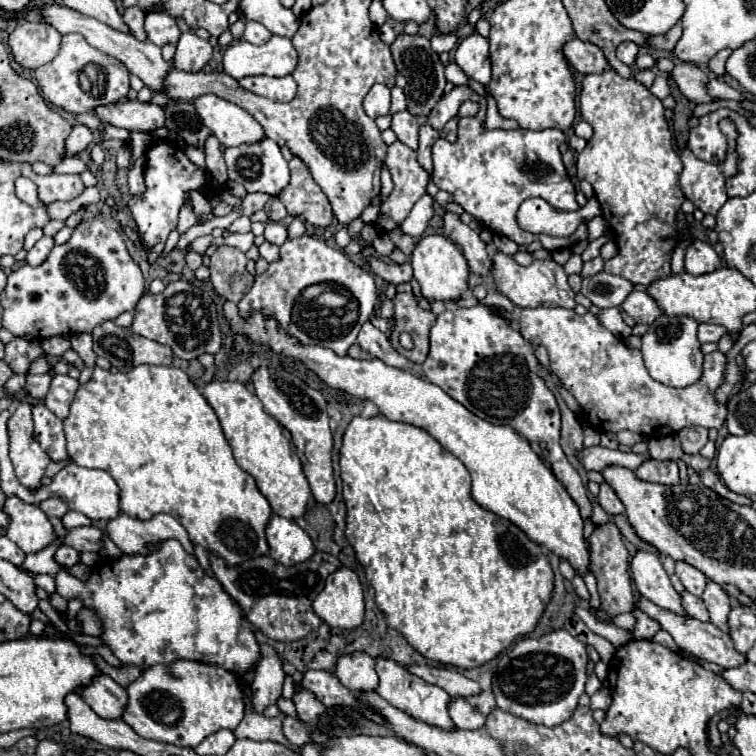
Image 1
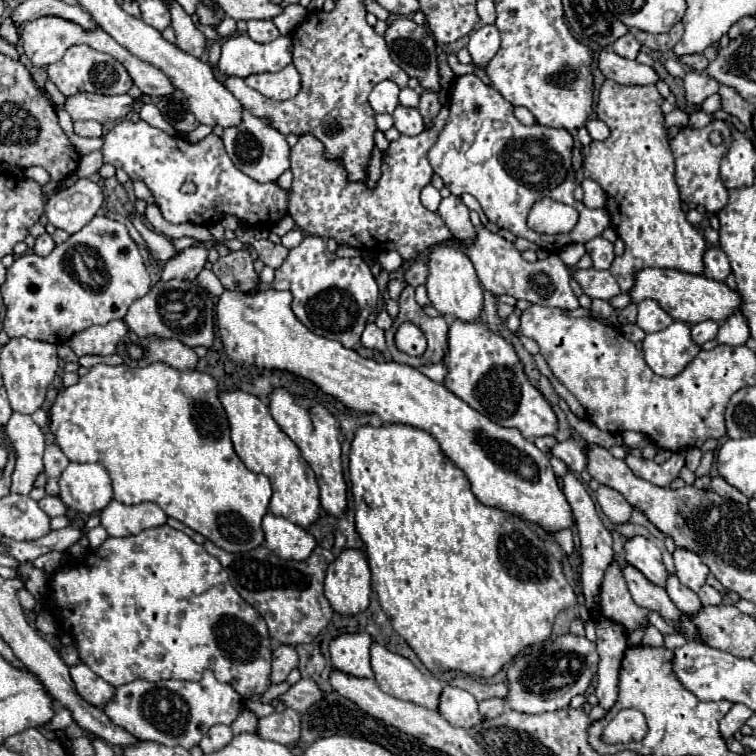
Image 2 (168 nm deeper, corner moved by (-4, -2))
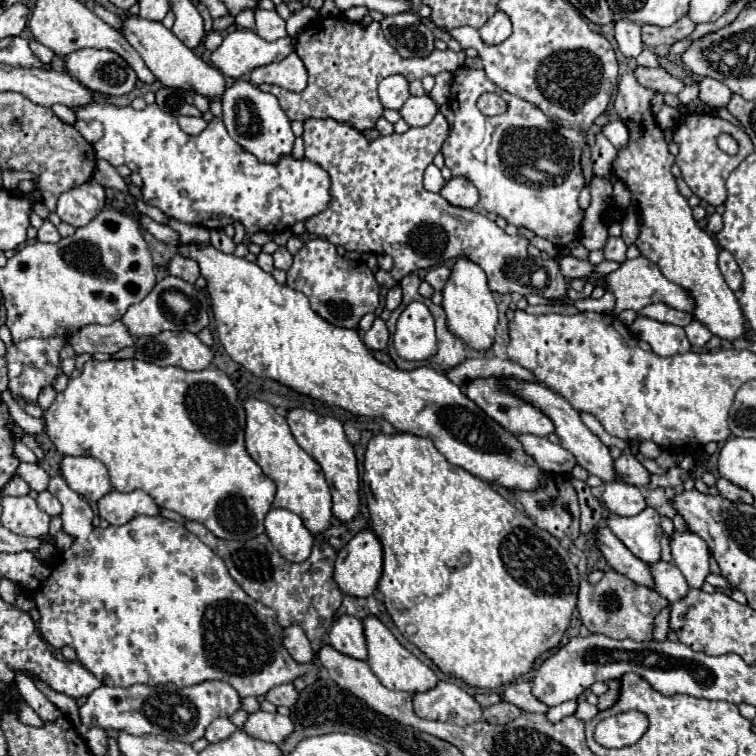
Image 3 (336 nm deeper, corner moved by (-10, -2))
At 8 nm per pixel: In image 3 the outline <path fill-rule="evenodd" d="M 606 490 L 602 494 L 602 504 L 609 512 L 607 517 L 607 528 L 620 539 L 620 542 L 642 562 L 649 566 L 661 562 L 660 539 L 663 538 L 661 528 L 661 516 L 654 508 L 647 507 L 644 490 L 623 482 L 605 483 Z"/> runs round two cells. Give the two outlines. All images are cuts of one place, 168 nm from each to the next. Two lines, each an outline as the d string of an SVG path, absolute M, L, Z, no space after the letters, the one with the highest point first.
M623 482L605 483L602 504L607 512L616 516L637 516L647 507L644 490Z
M646 507L637 516L628 518L609 513L607 528L642 562L649 566L661 562L660 539L663 538L663 530L661 516L654 508Z

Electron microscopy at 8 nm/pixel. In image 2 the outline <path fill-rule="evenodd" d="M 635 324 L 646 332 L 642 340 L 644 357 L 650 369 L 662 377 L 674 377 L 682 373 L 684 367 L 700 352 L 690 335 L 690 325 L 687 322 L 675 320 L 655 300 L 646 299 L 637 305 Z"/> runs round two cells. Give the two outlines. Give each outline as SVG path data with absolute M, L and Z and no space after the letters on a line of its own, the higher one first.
M646 299L638 303L635 324L644 330L644 332L658 332L673 323L674 318L655 300Z
M678 320L664 330L646 333L641 343L648 366L662 377L682 373L701 350L692 340L690 325Z

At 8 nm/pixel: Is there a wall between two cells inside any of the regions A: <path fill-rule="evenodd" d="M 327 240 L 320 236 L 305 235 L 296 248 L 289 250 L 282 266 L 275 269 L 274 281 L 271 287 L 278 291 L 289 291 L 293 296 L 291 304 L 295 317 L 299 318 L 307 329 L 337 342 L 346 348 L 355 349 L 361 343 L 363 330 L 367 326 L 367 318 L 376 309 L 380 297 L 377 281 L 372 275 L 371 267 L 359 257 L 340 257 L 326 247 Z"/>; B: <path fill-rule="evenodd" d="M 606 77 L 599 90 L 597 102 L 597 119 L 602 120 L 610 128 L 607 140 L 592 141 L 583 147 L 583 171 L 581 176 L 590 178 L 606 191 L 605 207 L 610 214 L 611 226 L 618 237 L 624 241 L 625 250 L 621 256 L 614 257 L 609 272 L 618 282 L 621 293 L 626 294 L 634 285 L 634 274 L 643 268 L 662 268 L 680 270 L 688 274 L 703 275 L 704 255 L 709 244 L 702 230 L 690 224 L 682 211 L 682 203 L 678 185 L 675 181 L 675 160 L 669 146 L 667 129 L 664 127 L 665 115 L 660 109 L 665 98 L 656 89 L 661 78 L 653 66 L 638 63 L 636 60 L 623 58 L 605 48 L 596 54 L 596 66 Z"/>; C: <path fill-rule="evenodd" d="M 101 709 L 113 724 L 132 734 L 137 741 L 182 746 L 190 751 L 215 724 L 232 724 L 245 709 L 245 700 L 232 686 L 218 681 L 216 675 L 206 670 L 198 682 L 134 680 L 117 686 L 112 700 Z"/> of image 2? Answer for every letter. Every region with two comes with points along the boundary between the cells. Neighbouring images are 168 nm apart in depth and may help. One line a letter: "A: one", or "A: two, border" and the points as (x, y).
A: one
B: two, border (606, 79), (609, 78), (625, 85), (654, 85)
C: one

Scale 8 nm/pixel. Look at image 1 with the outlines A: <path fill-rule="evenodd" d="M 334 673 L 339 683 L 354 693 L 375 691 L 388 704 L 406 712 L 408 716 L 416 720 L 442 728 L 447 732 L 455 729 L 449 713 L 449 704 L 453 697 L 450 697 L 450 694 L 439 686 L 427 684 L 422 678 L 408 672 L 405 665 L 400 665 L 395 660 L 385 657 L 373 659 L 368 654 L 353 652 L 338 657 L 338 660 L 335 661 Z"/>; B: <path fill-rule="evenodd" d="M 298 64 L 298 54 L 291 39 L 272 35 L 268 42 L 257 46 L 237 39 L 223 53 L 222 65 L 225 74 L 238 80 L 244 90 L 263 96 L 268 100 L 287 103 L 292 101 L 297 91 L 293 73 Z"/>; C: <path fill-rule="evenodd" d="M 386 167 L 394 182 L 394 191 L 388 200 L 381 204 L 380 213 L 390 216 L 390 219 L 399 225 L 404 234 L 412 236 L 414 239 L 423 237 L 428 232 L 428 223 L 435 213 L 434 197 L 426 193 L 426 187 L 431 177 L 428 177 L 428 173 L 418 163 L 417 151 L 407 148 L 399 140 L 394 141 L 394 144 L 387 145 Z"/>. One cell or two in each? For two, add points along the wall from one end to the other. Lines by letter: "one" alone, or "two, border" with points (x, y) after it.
A: two, border (375, 659), (374, 669), (378, 676), (378, 684), (375, 691)
B: two, border (292, 75), (281, 75), (279, 77), (262, 74), (251, 75), (238, 80)
C: two, border (426, 194), (424, 193), (413, 204), (409, 213), (399, 225)

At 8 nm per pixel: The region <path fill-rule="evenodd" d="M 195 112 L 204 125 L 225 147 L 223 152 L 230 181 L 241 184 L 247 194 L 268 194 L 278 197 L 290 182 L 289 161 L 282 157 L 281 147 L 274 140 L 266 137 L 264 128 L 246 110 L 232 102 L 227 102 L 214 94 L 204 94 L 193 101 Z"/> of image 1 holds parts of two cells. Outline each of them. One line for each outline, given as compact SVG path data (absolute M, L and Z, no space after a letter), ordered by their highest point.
M214 94L193 101L195 112L224 147L257 144L265 140L264 128L246 110Z
M268 137L257 144L225 147L223 156L228 179L241 184L247 194L261 193L268 194L270 197L278 197L290 182L289 161L282 157L281 147Z

